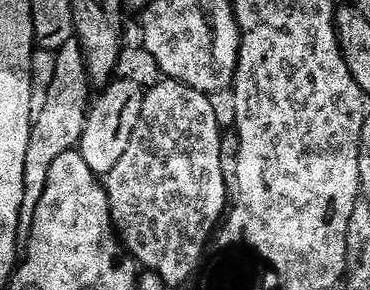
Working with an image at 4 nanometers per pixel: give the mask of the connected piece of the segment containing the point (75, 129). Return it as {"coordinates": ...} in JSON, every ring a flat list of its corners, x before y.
{"coordinates":[[76,40,63,44,63,48,56,51,55,76,51,80,50,86,43,90,45,99,42,102,40,99,39,109,36,111,33,119,31,136,28,140,26,163,24,164,23,204,20,205,19,228,16,230,16,250,19,254,23,254,29,245,35,209,38,208,39,202,43,198,43,192,46,191,47,175,51,170,52,164,55,164,56,157,63,156,63,153,76,149,81,145,81,137,85,131,85,122,89,119,89,111,91,109,91,94,89,98,89,90,91,91,91,83,85,57,83,56,83,48]]}

